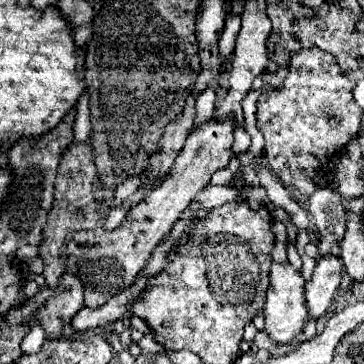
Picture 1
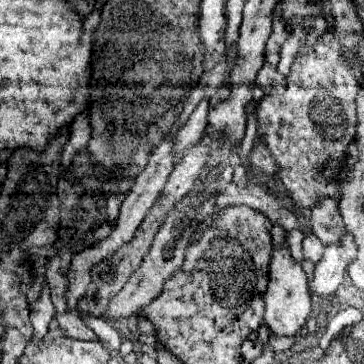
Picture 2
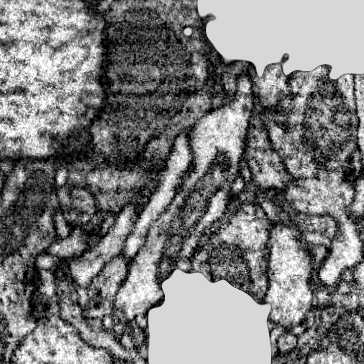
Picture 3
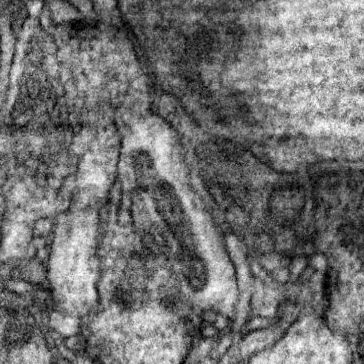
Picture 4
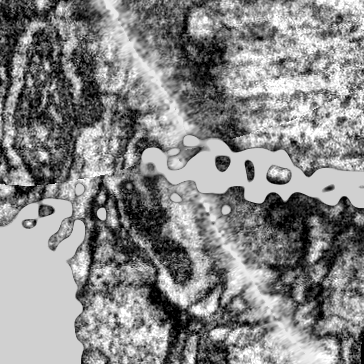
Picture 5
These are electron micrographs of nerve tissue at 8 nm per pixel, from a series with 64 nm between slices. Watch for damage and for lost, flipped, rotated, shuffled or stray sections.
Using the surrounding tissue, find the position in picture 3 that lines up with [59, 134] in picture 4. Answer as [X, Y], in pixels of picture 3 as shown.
[304, 134]

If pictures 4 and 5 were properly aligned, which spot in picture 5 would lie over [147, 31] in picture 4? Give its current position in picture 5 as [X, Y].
[159, 37]

